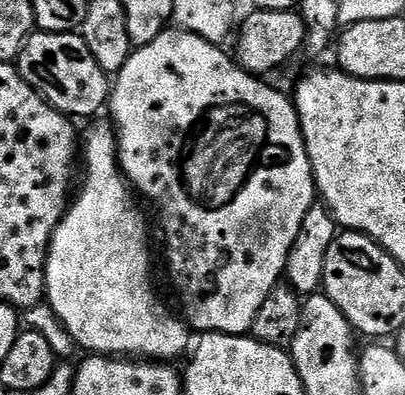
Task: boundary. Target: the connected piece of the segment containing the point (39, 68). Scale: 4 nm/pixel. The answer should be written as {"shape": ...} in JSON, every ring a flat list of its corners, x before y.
{"shape":[[32,32,18,55,17,68,21,79,40,93,43,100,72,119,94,118,98,114,95,112,108,104,113,88,108,73,100,67,97,59,93,59,93,51,89,51,85,39,78,32]]}

